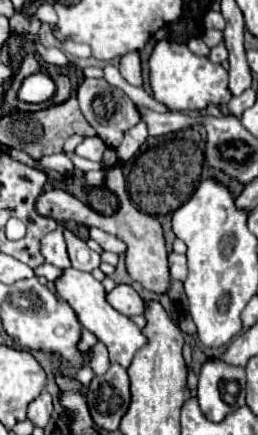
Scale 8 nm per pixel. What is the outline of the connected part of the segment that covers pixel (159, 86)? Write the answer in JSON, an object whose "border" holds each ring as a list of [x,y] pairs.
{"border":[[[171,40],[157,42],[149,60],[149,68],[153,96],[169,110],[197,112],[203,110],[209,102],[227,104],[231,100],[231,92],[227,88],[227,70],[221,64],[211,62],[209,58],[195,56],[187,48],[187,44],[177,44]]]}

